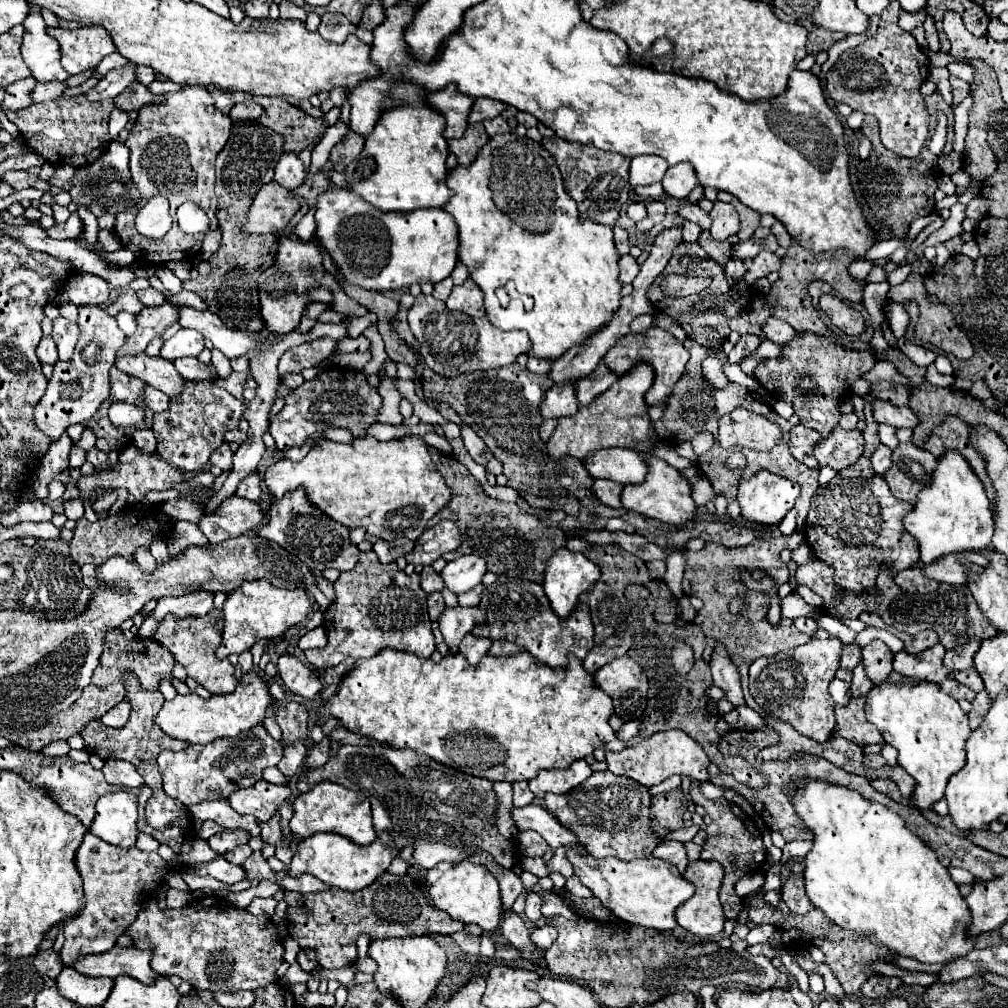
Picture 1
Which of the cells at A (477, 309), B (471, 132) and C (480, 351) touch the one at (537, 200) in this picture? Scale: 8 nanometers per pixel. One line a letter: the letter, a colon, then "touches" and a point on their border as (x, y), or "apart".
A: touches (482, 294)
B: touches (476, 156)
C: touches (511, 330)

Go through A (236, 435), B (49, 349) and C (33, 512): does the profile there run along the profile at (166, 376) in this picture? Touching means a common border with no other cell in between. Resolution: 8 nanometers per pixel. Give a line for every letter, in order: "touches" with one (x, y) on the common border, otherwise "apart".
A: apart
B: apart
C: apart

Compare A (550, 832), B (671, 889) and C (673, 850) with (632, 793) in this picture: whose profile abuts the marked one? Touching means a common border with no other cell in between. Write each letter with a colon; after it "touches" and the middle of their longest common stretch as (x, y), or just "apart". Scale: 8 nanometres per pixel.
A: touches (566, 827)
B: touches (617, 857)
C: touches (654, 847)

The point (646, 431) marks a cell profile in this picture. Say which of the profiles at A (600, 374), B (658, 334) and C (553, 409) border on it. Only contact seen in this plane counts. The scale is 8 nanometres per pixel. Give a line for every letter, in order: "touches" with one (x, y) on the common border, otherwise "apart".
A: touches (599, 394)
B: touches (640, 363)
C: touches (569, 416)

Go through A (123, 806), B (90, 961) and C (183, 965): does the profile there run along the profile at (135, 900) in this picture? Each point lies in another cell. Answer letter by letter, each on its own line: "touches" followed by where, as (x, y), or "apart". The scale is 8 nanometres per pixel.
A: touches (109, 842)
B: touches (91, 953)
C: touches (137, 914)

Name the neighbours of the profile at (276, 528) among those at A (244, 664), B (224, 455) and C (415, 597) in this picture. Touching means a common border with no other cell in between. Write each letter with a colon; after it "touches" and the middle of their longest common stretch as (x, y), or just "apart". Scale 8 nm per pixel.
A: apart
B: apart
C: touches (355, 564)

